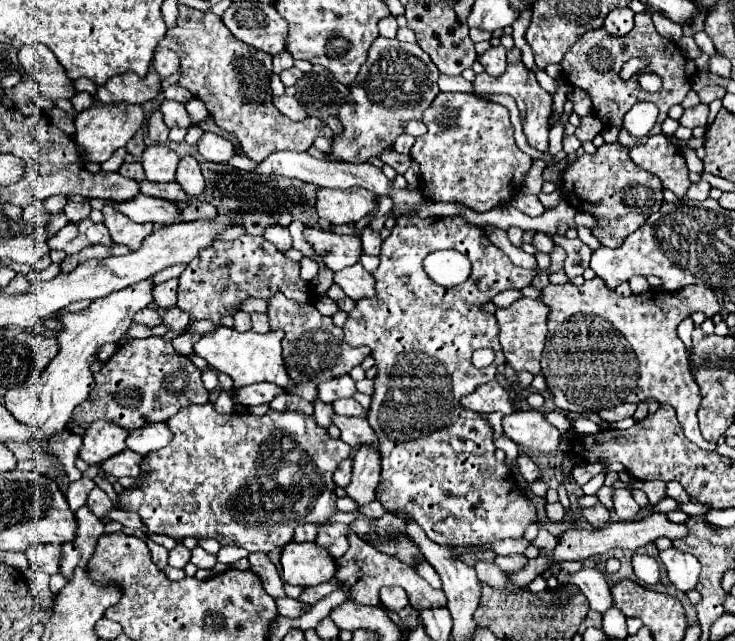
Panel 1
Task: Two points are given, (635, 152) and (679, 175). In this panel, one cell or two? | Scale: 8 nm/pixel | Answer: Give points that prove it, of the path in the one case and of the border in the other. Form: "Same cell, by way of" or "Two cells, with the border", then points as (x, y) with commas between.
Same cell, by way of (658, 161)

